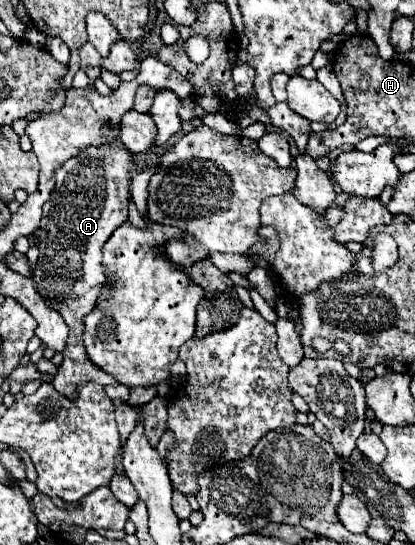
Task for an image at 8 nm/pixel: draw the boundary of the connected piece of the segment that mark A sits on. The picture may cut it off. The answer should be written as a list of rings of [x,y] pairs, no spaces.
[[[120,140],[106,144],[106,148],[86,148],[82,156],[68,160],[56,172],[56,186],[50,200],[44,204],[44,216],[38,234],[40,258],[32,272],[36,290],[56,312],[62,314],[70,328],[64,362],[54,378],[54,388],[64,396],[74,396],[76,386],[82,382],[98,384],[118,384],[110,374],[98,370],[90,364],[84,350],[82,332],[84,316],[94,308],[98,294],[106,284],[106,274],[102,272],[102,246],[118,228],[118,224],[128,220],[128,184],[130,174],[136,168],[134,156],[126,152]]]

